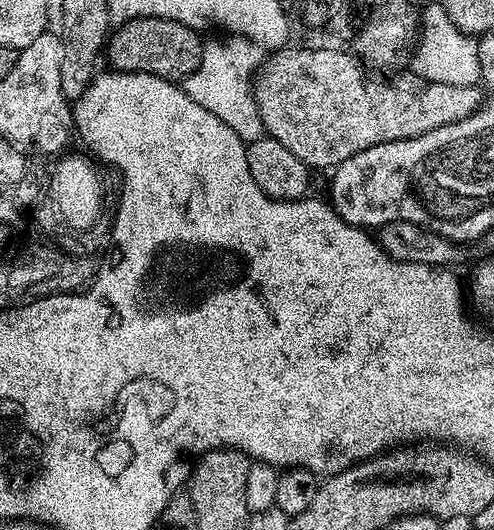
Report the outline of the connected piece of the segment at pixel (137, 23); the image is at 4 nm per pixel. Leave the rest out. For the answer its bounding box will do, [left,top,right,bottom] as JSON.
[106,18,204,83]

